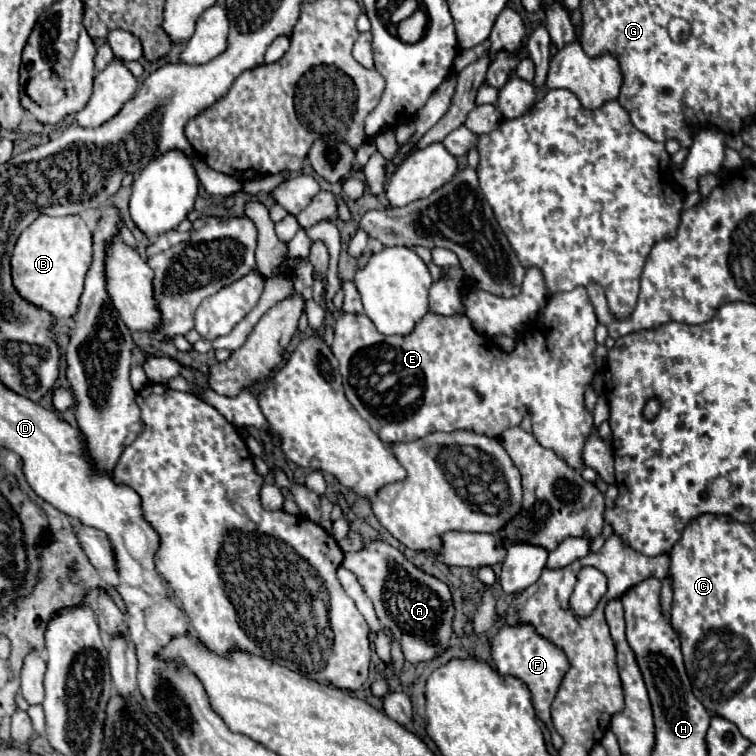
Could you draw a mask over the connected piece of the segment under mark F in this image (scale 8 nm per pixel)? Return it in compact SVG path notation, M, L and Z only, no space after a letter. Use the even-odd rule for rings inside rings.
M518 624L518 626L504 626L498 632L498 640L496 640L496 648L494 648L492 658L494 658L496 670L500 676L518 676L530 688L536 716L548 726L548 730L552 734L552 744L556 750L560 750L564 740L552 726L550 704L558 692L564 672L568 670L566 654L556 644L550 644L550 640L546 640L544 636L538 636L538 632L532 624Z

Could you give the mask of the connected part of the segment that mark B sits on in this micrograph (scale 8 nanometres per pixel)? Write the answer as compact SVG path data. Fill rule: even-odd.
M38 216L18 238L12 252L12 282L16 292L30 304L50 312L54 318L72 318L78 312L78 302L84 288L84 278L92 262L92 232L80 216Z

